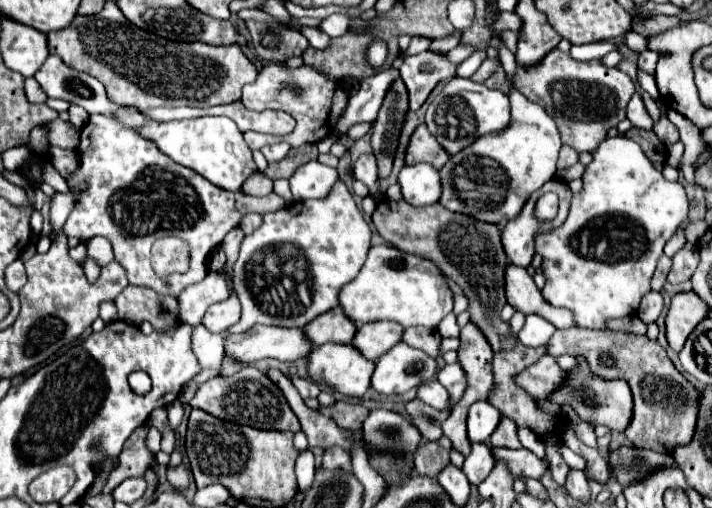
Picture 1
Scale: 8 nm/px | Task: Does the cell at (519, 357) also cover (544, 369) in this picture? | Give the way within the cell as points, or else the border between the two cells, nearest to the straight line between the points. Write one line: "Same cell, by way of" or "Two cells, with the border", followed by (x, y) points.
Two cells, with the border (537, 401), (533, 395), (530, 395), (528, 391), (516, 383), (515, 378), (524, 369), (531, 367), (547, 354)

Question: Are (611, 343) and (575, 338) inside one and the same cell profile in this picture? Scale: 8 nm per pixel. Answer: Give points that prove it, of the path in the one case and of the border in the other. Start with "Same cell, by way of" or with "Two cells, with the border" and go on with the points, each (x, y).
Same cell, by way of (593, 343)

